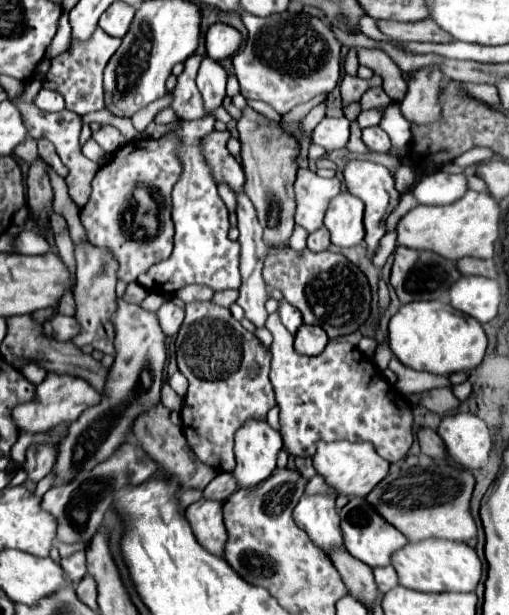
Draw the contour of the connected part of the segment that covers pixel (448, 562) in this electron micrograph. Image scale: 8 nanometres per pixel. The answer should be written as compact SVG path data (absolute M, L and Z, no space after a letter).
M425 539L419 543L407 543L391 555L391 563L399 575L399 585L415 591L475 591L483 575L483 563L477 557L475 549L459 541L443 539Z

